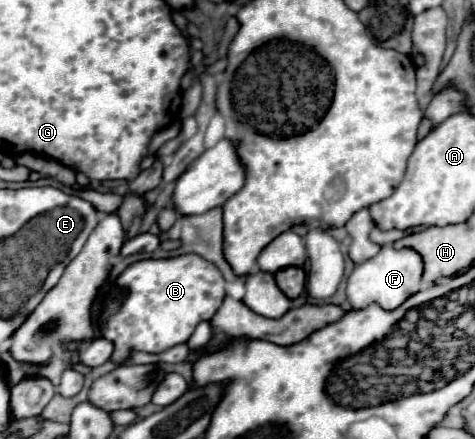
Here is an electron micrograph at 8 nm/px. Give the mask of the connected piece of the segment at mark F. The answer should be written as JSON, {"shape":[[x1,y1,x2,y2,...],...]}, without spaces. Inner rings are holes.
{"shape":[[383,245,375,257,353,269,347,279,347,299,353,309,361,309,371,303,379,303,383,309,397,309,407,297,421,289,421,275,423,259,415,249,395,249,391,245]]}

